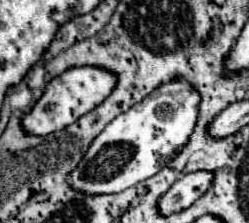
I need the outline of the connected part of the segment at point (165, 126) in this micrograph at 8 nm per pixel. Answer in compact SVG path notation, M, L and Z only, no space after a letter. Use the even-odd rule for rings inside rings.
M173 80L161 84L145 100L131 106L127 112L111 120L103 132L91 142L87 154L69 174L69 186L87 196L117 194L131 188L153 174L157 174L169 160L173 160L189 140L197 118L199 94L185 84Z

